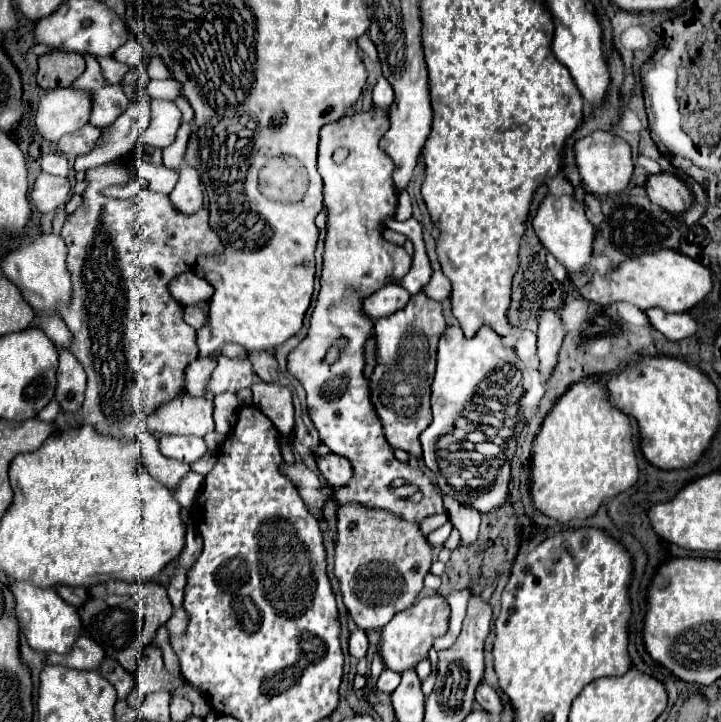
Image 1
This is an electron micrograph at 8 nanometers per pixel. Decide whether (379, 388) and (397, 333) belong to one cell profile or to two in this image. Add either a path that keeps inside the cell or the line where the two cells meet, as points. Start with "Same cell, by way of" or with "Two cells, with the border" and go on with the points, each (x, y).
Same cell, by way of (382, 385), (391, 358)

